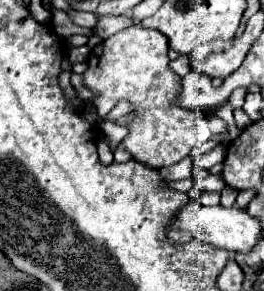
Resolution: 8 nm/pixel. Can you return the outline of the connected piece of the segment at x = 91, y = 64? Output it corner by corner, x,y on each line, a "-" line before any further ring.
129,26
97,44
87,58
87,70
83,72
83,86
95,94
89,104
99,114
109,114
121,100
127,100
133,106
133,120
127,124
129,134
123,138
121,148
129,152
133,160
155,170
177,164
189,156
197,144
211,138
207,114
177,104
181,78
171,72
167,52
169,44
161,32

